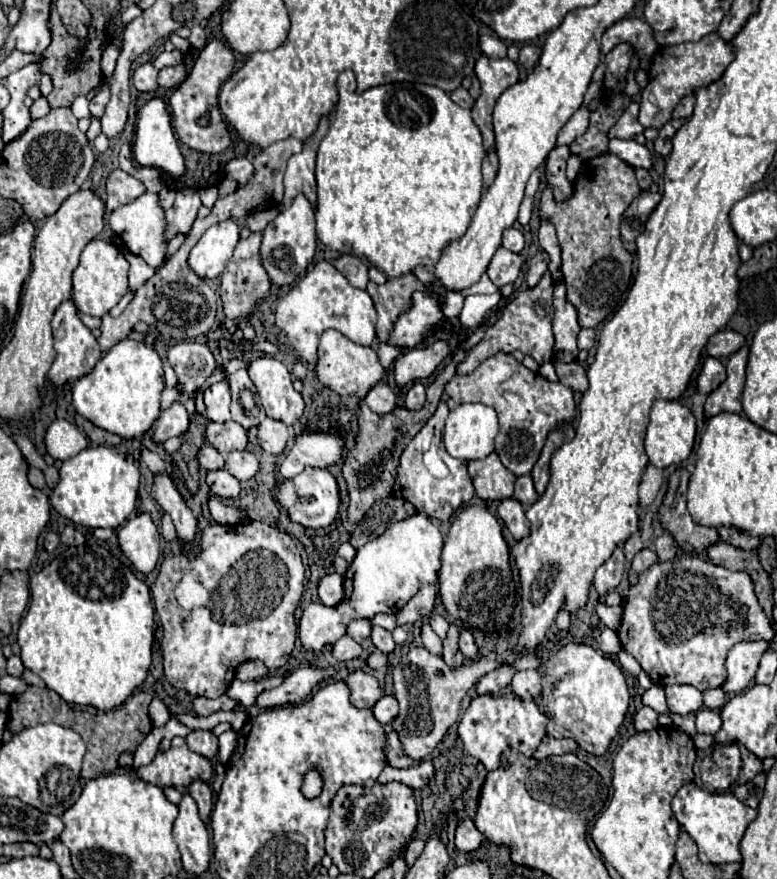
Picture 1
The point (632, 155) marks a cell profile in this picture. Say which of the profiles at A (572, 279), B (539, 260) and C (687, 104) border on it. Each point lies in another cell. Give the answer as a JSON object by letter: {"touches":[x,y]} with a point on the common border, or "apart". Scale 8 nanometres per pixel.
{"A":{"touches":[621,159]},"B":"apart","C":"apart"}

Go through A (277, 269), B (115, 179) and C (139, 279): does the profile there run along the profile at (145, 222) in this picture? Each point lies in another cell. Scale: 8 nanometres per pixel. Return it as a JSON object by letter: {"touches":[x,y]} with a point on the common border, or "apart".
{"A":"apart","B":{"touches":[128,202]},"C":{"touches":[140,257]}}

